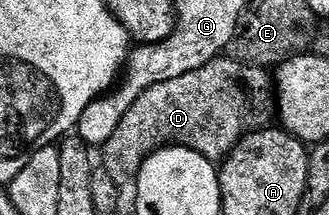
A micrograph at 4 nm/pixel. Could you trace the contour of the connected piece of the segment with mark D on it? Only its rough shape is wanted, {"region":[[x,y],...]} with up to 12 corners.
{"region":[[215,57],[156,83],[101,146],[133,182],[158,149],[221,162],[276,117],[269,68]]}

